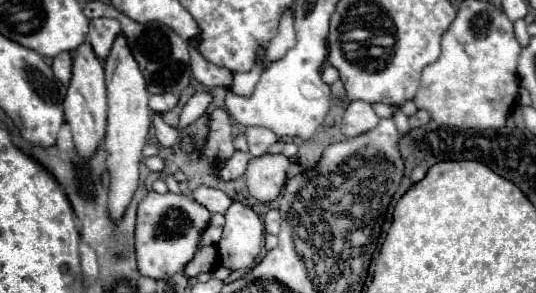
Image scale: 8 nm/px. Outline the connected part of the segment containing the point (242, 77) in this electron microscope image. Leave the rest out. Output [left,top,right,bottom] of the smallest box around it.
[228,50,264,96]

